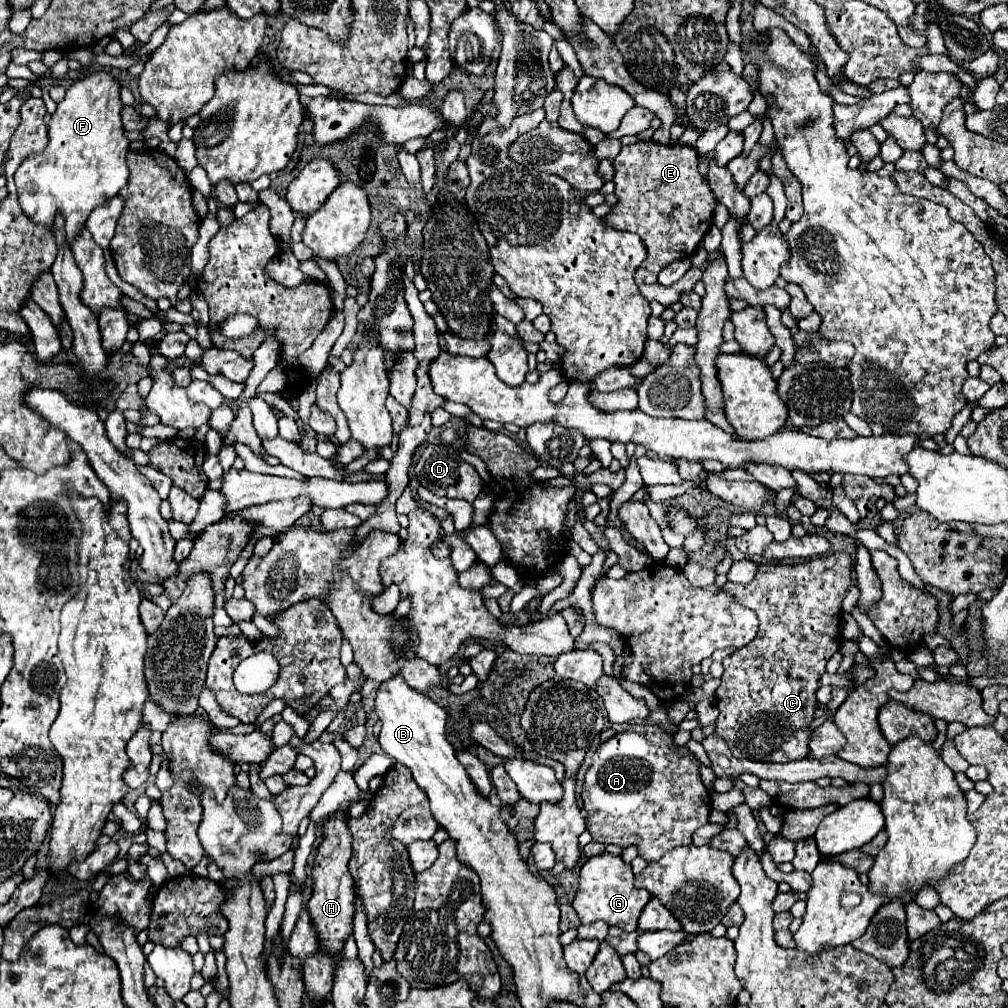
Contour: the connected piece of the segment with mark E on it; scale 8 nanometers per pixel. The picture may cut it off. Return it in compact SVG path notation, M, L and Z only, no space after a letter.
M637 141L633 145L621 147L621 153L613 161L615 175L615 195L619 201L613 205L613 209L601 217L601 221L611 227L611 229L621 229L621 231L633 231L641 235L641 239L649 247L647 259L641 263L641 269L635 271L635 283L657 283L657 275L663 267L667 267L675 259L687 259L691 257L699 243L703 241L705 233L711 227L713 219L713 209L715 209L715 197L709 189L709 185L701 179L697 173L697 151L687 145L659 145L653 141Z

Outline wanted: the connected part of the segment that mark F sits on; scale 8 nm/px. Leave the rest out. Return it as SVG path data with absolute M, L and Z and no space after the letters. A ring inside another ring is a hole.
M103 71L91 73L81 81L75 81L65 99L57 105L55 115L49 121L49 145L43 153L27 157L21 167L15 171L15 185L19 193L19 205L23 213L33 221L53 231L57 213L65 217L65 235L67 243L73 243L79 235L79 229L85 225L89 213L101 205L107 205L129 181L129 167L125 165L125 155L129 151L129 139L123 133L121 123L121 101L119 101L119 83Z

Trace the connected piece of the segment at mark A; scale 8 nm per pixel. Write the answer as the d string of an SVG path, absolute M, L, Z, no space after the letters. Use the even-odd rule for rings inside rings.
M635 723L625 731L619 731L595 751L593 763L587 771L587 781L583 783L581 801L593 841L613 843L619 847L637 845L641 857L649 863L659 861L669 849L691 845L693 833L707 823L711 811L709 791L699 777L699 761L695 755L685 747L675 747L671 735L661 727L643 723Z

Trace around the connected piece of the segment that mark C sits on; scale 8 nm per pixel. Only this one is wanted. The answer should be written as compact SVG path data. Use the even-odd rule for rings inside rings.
M831 553L819 559L811 559L807 563L799 563L799 565L783 565L783 563L761 563L753 581L751 583L725 583L723 591L731 597L735 597L735 601L739 601L739 605L751 609L757 613L759 617L759 633L757 637L745 645L743 649L735 651L733 655L723 659L723 667L725 673L721 677L721 685L715 691L715 701L717 701L717 709L719 709L719 717L715 721L715 735L725 739L731 753L735 757L745 757L751 761L767 761L767 763L789 763L789 761L797 761L809 755L809 733L805 733L805 725L809 725L813 721L813 711L815 711L815 691L819 689L817 681L819 677L825 673L825 663L829 661L829 657L839 651L841 645L841 631L839 631L839 623L841 623L841 601L845 599L847 591L851 587L851 559L845 553Z

